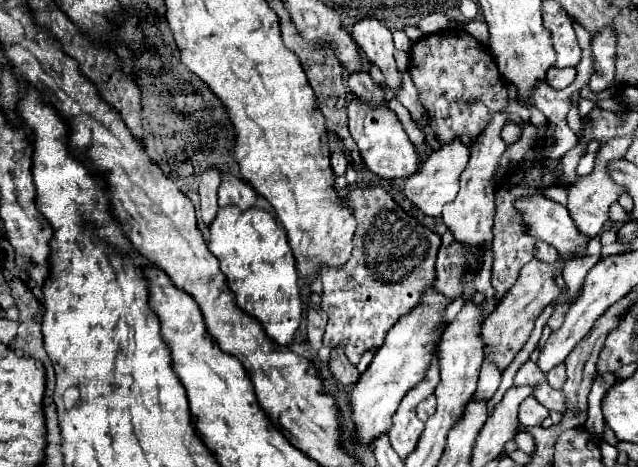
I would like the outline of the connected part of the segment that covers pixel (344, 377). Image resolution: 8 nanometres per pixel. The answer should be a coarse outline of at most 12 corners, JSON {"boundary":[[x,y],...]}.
{"boundary":[[342,347],[332,349],[330,373],[342,385],[360,377]]}

